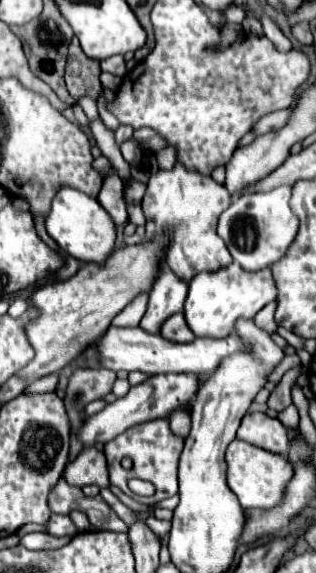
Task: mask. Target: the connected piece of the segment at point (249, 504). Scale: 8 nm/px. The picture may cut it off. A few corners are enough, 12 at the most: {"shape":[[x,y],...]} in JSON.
{"shape":[[234,439],[228,487],[242,509],[282,503],[294,465]]}

